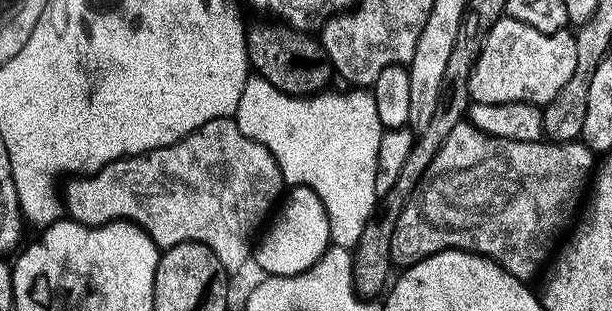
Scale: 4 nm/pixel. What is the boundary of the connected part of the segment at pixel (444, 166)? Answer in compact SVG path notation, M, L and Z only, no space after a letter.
M461 124L453 128L449 140L427 169L427 175L411 193L405 212L401 212L397 232L393 232L391 261L396 267L410 268L447 250L464 250L467 254L479 254L496 262L517 280L534 283L543 265L552 261L560 245L559 237L563 233L566 235L576 221L583 189L586 186L588 189L596 170L596 151L582 141L562 144L550 140L518 142L494 138L476 126Z

